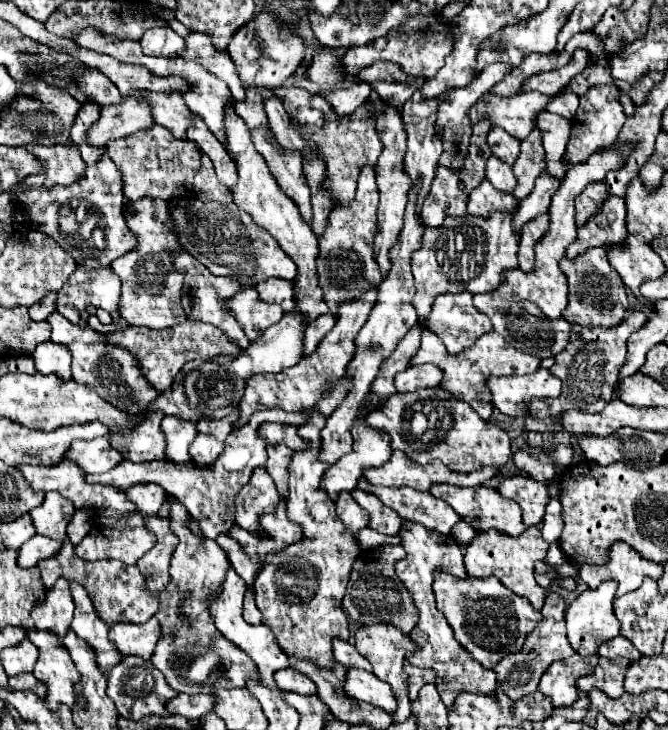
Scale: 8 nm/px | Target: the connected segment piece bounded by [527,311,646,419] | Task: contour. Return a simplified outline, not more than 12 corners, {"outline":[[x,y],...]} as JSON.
{"outline":[[642,311],[616,329],[572,325],[552,375],[556,399],[532,399],[528,416],[600,413],[614,397],[626,341]]}

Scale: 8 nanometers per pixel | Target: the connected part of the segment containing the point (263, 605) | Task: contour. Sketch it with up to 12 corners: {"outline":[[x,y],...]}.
{"outline":[[314,413],[290,463],[304,565],[264,565],[256,607],[292,659],[334,669],[358,543],[320,491]]}

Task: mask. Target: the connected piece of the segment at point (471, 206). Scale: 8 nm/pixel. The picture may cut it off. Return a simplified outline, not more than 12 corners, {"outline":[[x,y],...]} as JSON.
{"outline":[[486,179],[470,193],[468,213],[516,213],[518,201]]}

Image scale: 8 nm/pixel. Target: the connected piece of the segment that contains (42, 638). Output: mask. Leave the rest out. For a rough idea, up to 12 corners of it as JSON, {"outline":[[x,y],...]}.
{"outline":[[28,631],[40,651],[34,677],[48,689],[48,709],[84,705],[68,649],[54,633]]}

